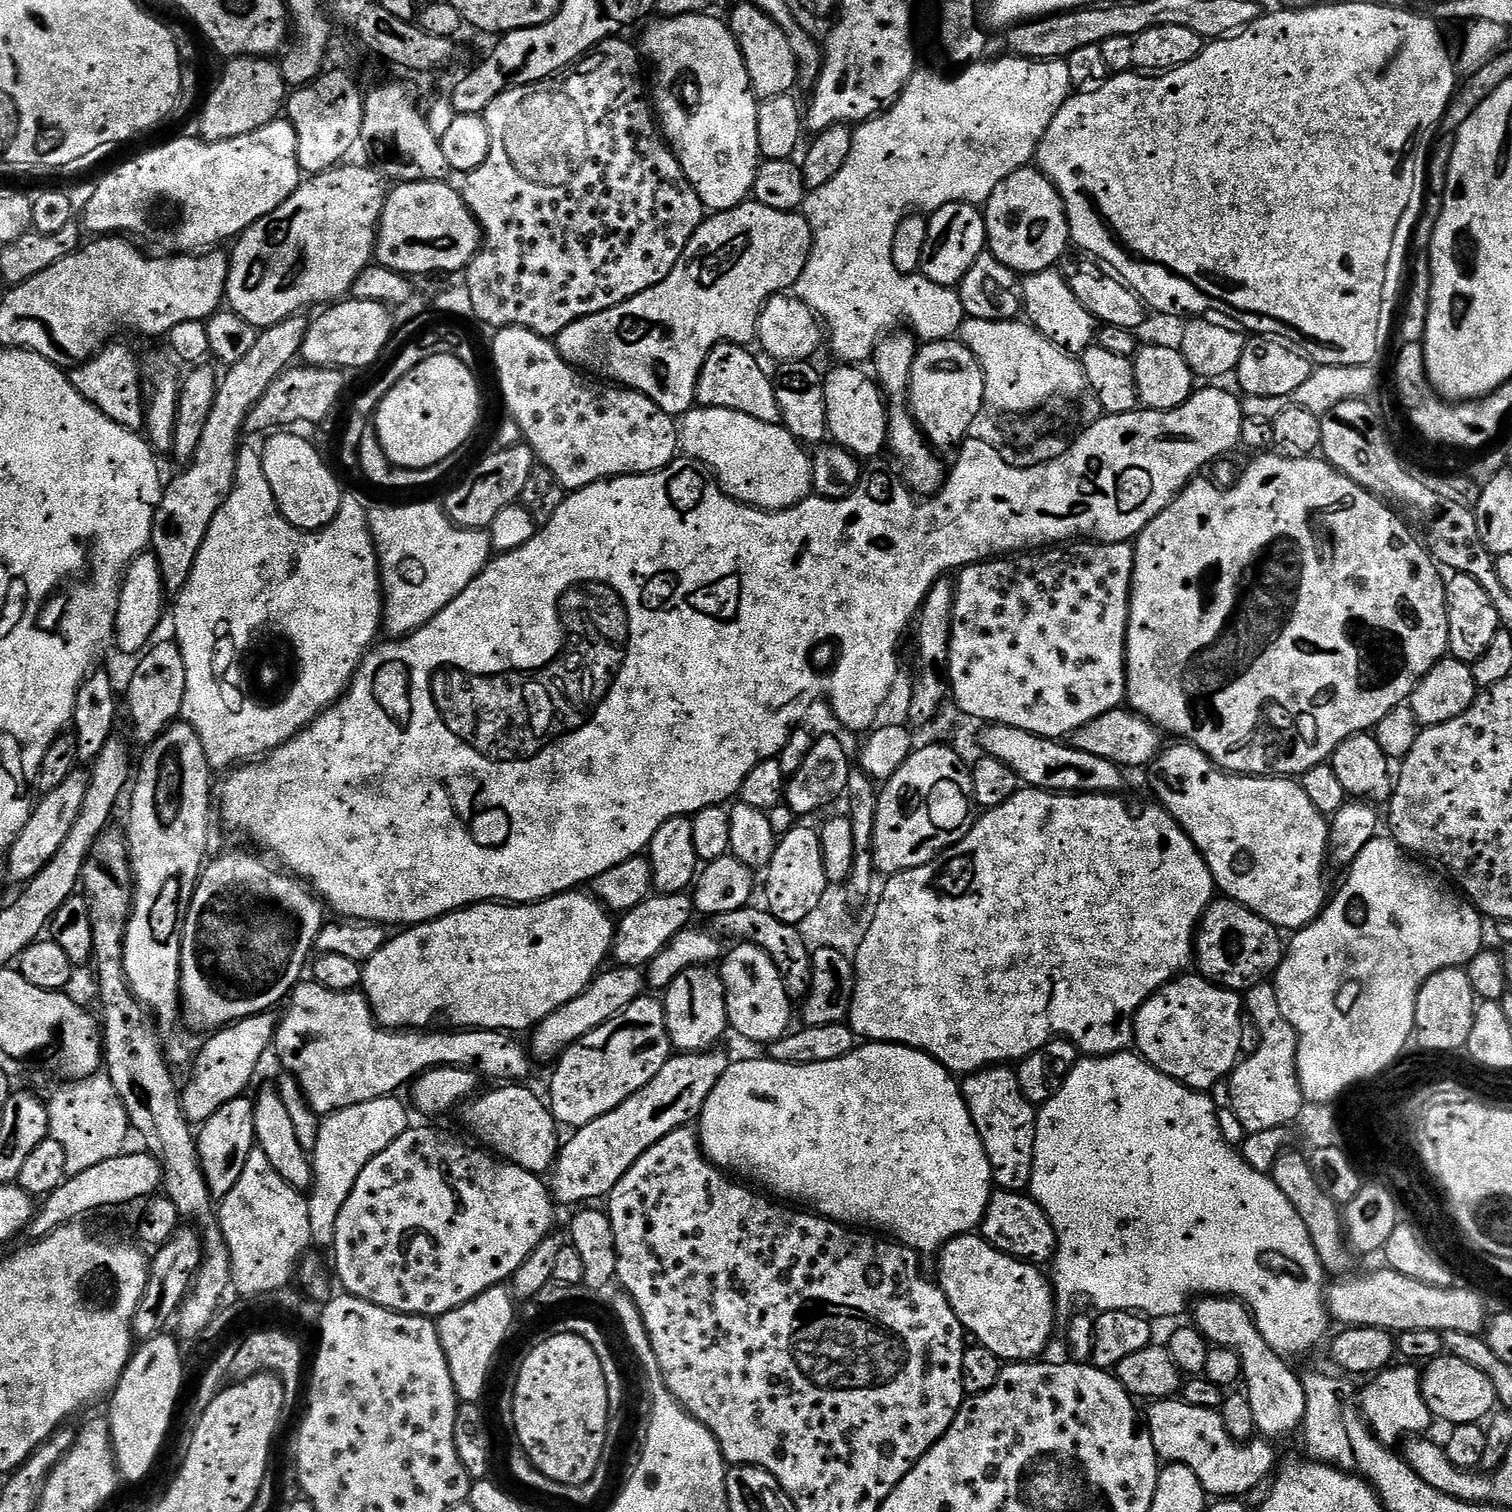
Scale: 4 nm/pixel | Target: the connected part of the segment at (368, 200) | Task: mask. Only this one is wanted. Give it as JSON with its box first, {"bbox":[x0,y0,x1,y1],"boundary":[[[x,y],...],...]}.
{"bbox":[226,164,385,330],"boundary":[[[347,164],[305,179],[292,197],[278,206],[278,210],[251,224],[235,241],[236,249],[230,252],[228,261],[226,300],[231,311],[258,330],[281,324],[303,313],[303,308],[311,304],[331,306],[345,299],[358,276],[373,263],[376,233],[384,209],[385,181],[377,169],[376,173],[372,168]]]}

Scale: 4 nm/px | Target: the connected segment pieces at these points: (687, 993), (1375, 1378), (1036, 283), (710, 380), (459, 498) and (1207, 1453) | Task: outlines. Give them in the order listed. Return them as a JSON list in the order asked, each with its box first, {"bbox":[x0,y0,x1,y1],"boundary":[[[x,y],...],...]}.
[{"bbox":[662,966,729,1052],"boundary":[[[701,966],[682,970],[670,986],[663,989],[662,1003],[668,1033],[673,1049],[680,1052],[706,1052],[717,1047],[716,1044],[729,1031],[728,1007],[724,983],[719,971],[712,966]]]},{"bbox":[1358,1362,1434,1446],"boundary":[[[1400,1362],[1389,1366],[1382,1372],[1377,1372],[1367,1381],[1364,1393],[1359,1393],[1358,1407],[1365,1424],[1381,1442],[1389,1446],[1399,1445],[1401,1442],[1419,1437],[1434,1424],[1432,1411],[1426,1406],[1426,1398],[1422,1398],[1422,1386],[1419,1367],[1408,1362]]]},{"bbox":[1020,270,1098,357],"boundary":[[[1059,270],[1047,272],[1029,272],[1023,277],[1020,286],[1020,299],[1022,301],[1022,312],[1027,323],[1031,324],[1047,338],[1058,346],[1068,356],[1081,357],[1087,348],[1092,347],[1098,322],[1078,298],[1074,298],[1074,290],[1070,290],[1068,279]]]},{"bbox":[696,344,780,424],"boundary":[[[742,344],[714,346],[702,366],[702,374],[698,374],[696,404],[702,408],[738,410],[742,414],[750,414],[750,418],[758,418],[758,422],[779,424],[780,407],[772,385],[773,377],[764,373],[763,366],[752,357],[752,350]]]},{"bbox":[442,442,538,530],"boundary":[[[523,442],[509,448],[497,447],[495,451],[485,460],[478,461],[472,473],[442,500],[448,519],[453,520],[459,528],[486,530],[498,513],[519,501],[525,483],[530,479],[530,470],[538,463],[532,449]]]},{"bbox":[1146,1398,1277,1498],"boundary":[[[1156,1398],[1149,1404],[1152,1405],[1148,1408],[1146,1431],[1152,1435],[1156,1455],[1160,1457],[1161,1461],[1181,1464],[1190,1470],[1194,1470],[1194,1474],[1198,1474],[1198,1482],[1204,1487],[1204,1491],[1209,1497],[1242,1498],[1248,1490],[1257,1486],[1262,1478],[1272,1474],[1277,1467],[1276,1452],[1268,1445],[1271,1443],[1267,1439],[1253,1438],[1244,1443],[1234,1439],[1226,1430],[1217,1409],[1190,1406],[1183,1398]]]}]

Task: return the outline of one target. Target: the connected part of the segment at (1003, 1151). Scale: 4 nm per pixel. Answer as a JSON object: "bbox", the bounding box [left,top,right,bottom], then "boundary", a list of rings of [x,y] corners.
{"bbox":[962,1066,1037,1192],"boundary":[[[1008,1066],[983,1068],[963,1077],[962,1091],[990,1158],[993,1185],[1006,1192],[1024,1192],[1032,1183],[1037,1109],[1022,1094],[1015,1071]]]}

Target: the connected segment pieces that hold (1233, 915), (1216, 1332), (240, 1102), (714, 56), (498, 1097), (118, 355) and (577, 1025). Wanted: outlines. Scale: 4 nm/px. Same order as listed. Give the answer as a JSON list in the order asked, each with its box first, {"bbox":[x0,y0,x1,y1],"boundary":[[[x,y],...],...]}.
[{"bbox":[1194,899,1286,993],"boundary":[[[1213,899],[1199,922],[1194,941],[1194,968],[1212,984],[1220,984],[1234,992],[1247,993],[1255,984],[1275,977],[1286,951],[1280,941],[1281,929],[1254,914],[1236,900]]]},{"bbox":[1195,1296,1306,1438],"boundary":[[[1206,1296],[1195,1301],[1196,1327],[1209,1345],[1229,1348],[1240,1355],[1242,1362],[1242,1380],[1246,1387],[1246,1395],[1250,1402],[1250,1410],[1254,1410],[1254,1422],[1257,1433],[1264,1438],[1272,1436],[1288,1436],[1299,1429],[1304,1422],[1306,1398],[1304,1385],[1299,1375],[1292,1373],[1292,1368],[1285,1357],[1279,1356],[1262,1338],[1256,1325],[1256,1319],[1241,1300],[1233,1300],[1226,1296]]]},{"bbox":[197,1096,255,1202],"boundary":[[[246,1096],[232,1099],[204,1121],[197,1135],[202,1174],[206,1174],[213,1201],[220,1202],[237,1185],[250,1152],[255,1148],[255,1103]]]},{"bbox":[642,14,762,212],"boundary":[[[693,14],[690,16],[670,16],[657,19],[657,24],[650,25],[648,33],[644,36],[644,48],[642,44],[642,52],[647,59],[648,56],[652,59],[652,64],[656,67],[656,85],[653,88],[651,85],[650,96],[654,101],[654,112],[658,117],[658,124],[662,129],[662,135],[668,147],[672,149],[672,153],[678,158],[678,162],[682,166],[682,170],[686,174],[690,186],[694,186],[694,190],[698,194],[700,201],[704,203],[705,209],[712,212],[725,212],[731,208],[736,208],[752,196],[752,187],[754,186],[756,175],[762,163],[760,147],[758,146],[758,110],[760,109],[760,105],[756,99],[756,95],[752,92],[750,78],[746,70],[746,62],[742,58],[736,37],[733,36],[732,31],[723,19],[719,20],[716,16],[708,15]]]},{"bbox":[463,1086,562,1174],"boundary":[[[496,1086],[493,1087],[496,1088],[493,1092],[488,1092],[485,1096],[477,1095],[463,1109],[464,1120],[485,1149],[491,1150],[510,1164],[522,1166],[522,1170],[544,1174],[556,1163],[562,1147],[562,1136],[556,1133],[558,1125],[552,1116],[551,1107],[524,1087],[528,1086]]]},{"bbox":[70,343,146,430],"boundary":[[[109,343],[100,349],[91,360],[75,365],[71,369],[70,379],[74,390],[86,398],[106,418],[118,422],[118,426],[140,430],[146,424],[146,401],[142,395],[142,364],[124,344]]]},{"bbox":[531,964,646,1061],"boundary":[[[621,964],[605,967],[593,978],[590,986],[586,986],[586,990],[582,990],[582,994],[578,994],[578,998],[566,1002],[566,1006],[558,1006],[558,1010],[554,1010],[554,1014],[542,1018],[542,1022],[531,1029],[531,1055],[536,1058],[541,1056],[544,1060],[550,1059],[549,1061],[559,1057],[569,1044],[578,1043],[586,1034],[590,1034],[590,1030],[598,1030],[598,1026],[610,1022],[610,1018],[614,1018],[622,1010],[626,1010],[626,1006],[630,1006],[630,1002],[640,999],[645,992],[646,976],[641,969]]]}]

